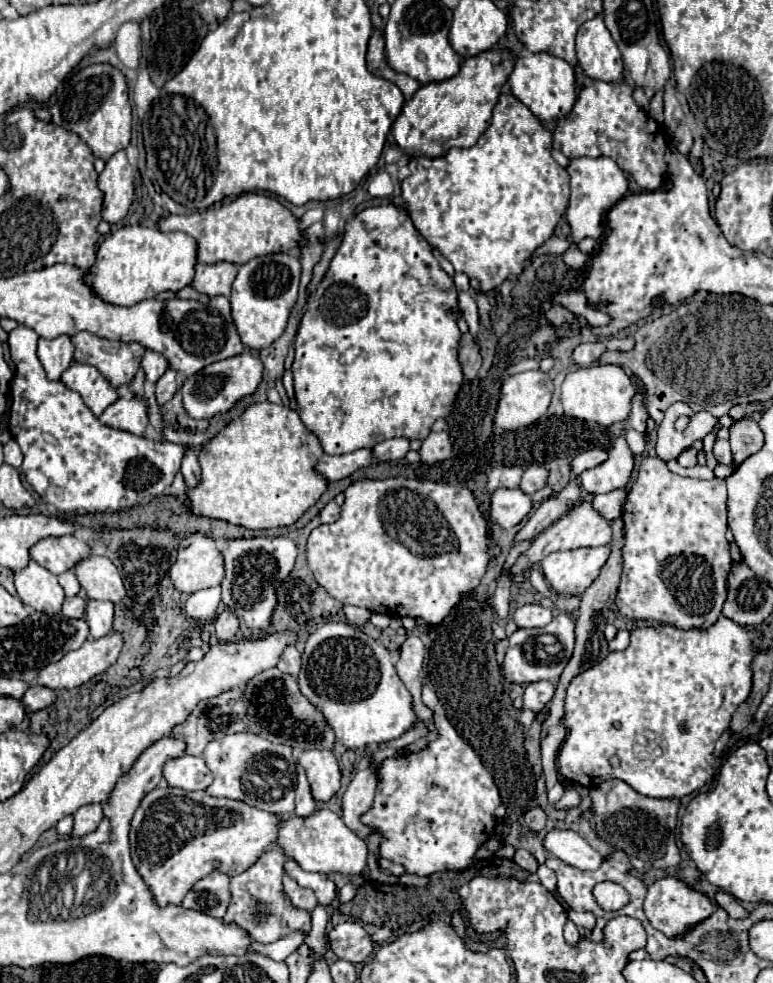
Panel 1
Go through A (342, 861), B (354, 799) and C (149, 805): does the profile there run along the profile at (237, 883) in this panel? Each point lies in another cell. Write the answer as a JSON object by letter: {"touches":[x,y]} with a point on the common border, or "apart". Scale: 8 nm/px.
{"A":{"touches":[281,848]},"B":"apart","C":{"touches":[254,863]}}

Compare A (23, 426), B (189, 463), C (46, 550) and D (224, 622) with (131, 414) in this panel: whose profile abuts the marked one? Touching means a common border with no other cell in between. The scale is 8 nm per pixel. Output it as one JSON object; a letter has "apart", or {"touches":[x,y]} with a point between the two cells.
{"A":{"touches":[118,428]},"B":"apart","C":"apart","D":"apart"}

